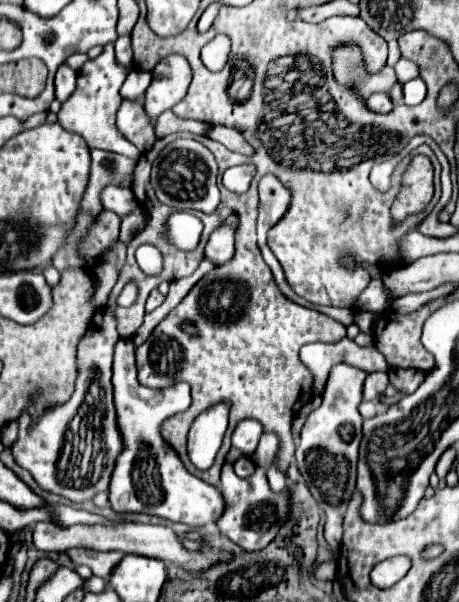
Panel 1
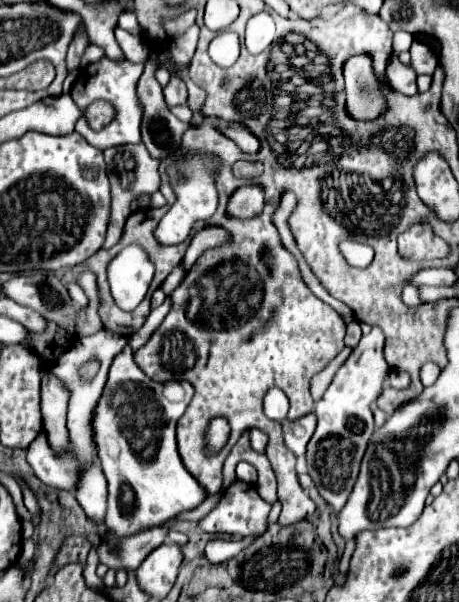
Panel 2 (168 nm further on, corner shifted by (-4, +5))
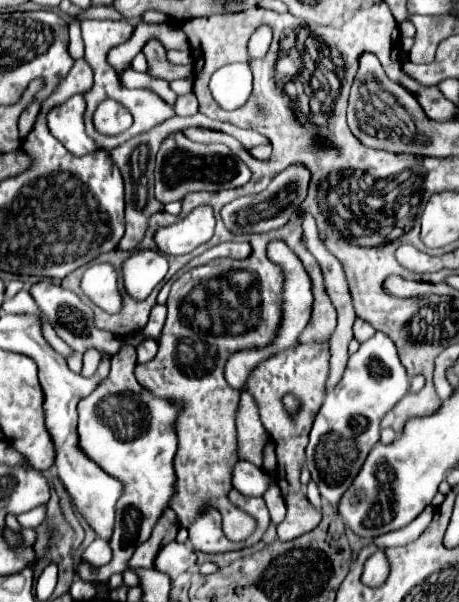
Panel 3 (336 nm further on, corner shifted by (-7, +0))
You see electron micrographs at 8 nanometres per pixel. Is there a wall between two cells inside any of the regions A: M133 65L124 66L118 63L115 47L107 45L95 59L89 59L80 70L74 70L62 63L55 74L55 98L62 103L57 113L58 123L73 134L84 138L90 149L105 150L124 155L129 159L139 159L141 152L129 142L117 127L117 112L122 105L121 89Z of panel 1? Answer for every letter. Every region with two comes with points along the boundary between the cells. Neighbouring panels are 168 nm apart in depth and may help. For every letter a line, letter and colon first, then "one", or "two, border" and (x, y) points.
A: two, border (77, 72), (75, 87), (62, 103)

